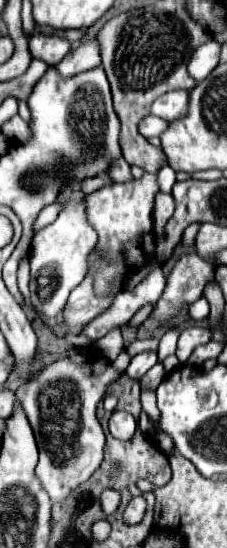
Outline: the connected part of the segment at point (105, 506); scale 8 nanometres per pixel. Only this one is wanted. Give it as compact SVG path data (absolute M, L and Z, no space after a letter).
M105 489L103 491L103 495L101 495L101 511L105 515L111 515L113 511L117 511L119 503L121 503L121 493L119 491L115 491L115 489Z

